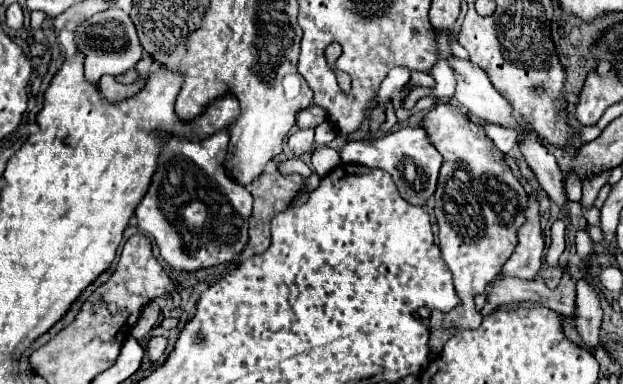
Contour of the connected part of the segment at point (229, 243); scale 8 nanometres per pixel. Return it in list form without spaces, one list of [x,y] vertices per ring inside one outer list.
[[[226,129],[214,133],[204,141],[186,141],[170,137],[160,153],[160,165],[152,177],[152,185],[136,207],[138,227],[150,237],[154,237],[162,259],[172,269],[198,271],[232,261],[248,241],[248,217],[252,211],[252,197],[244,185],[230,179],[224,171],[228,141],[230,133]]]

